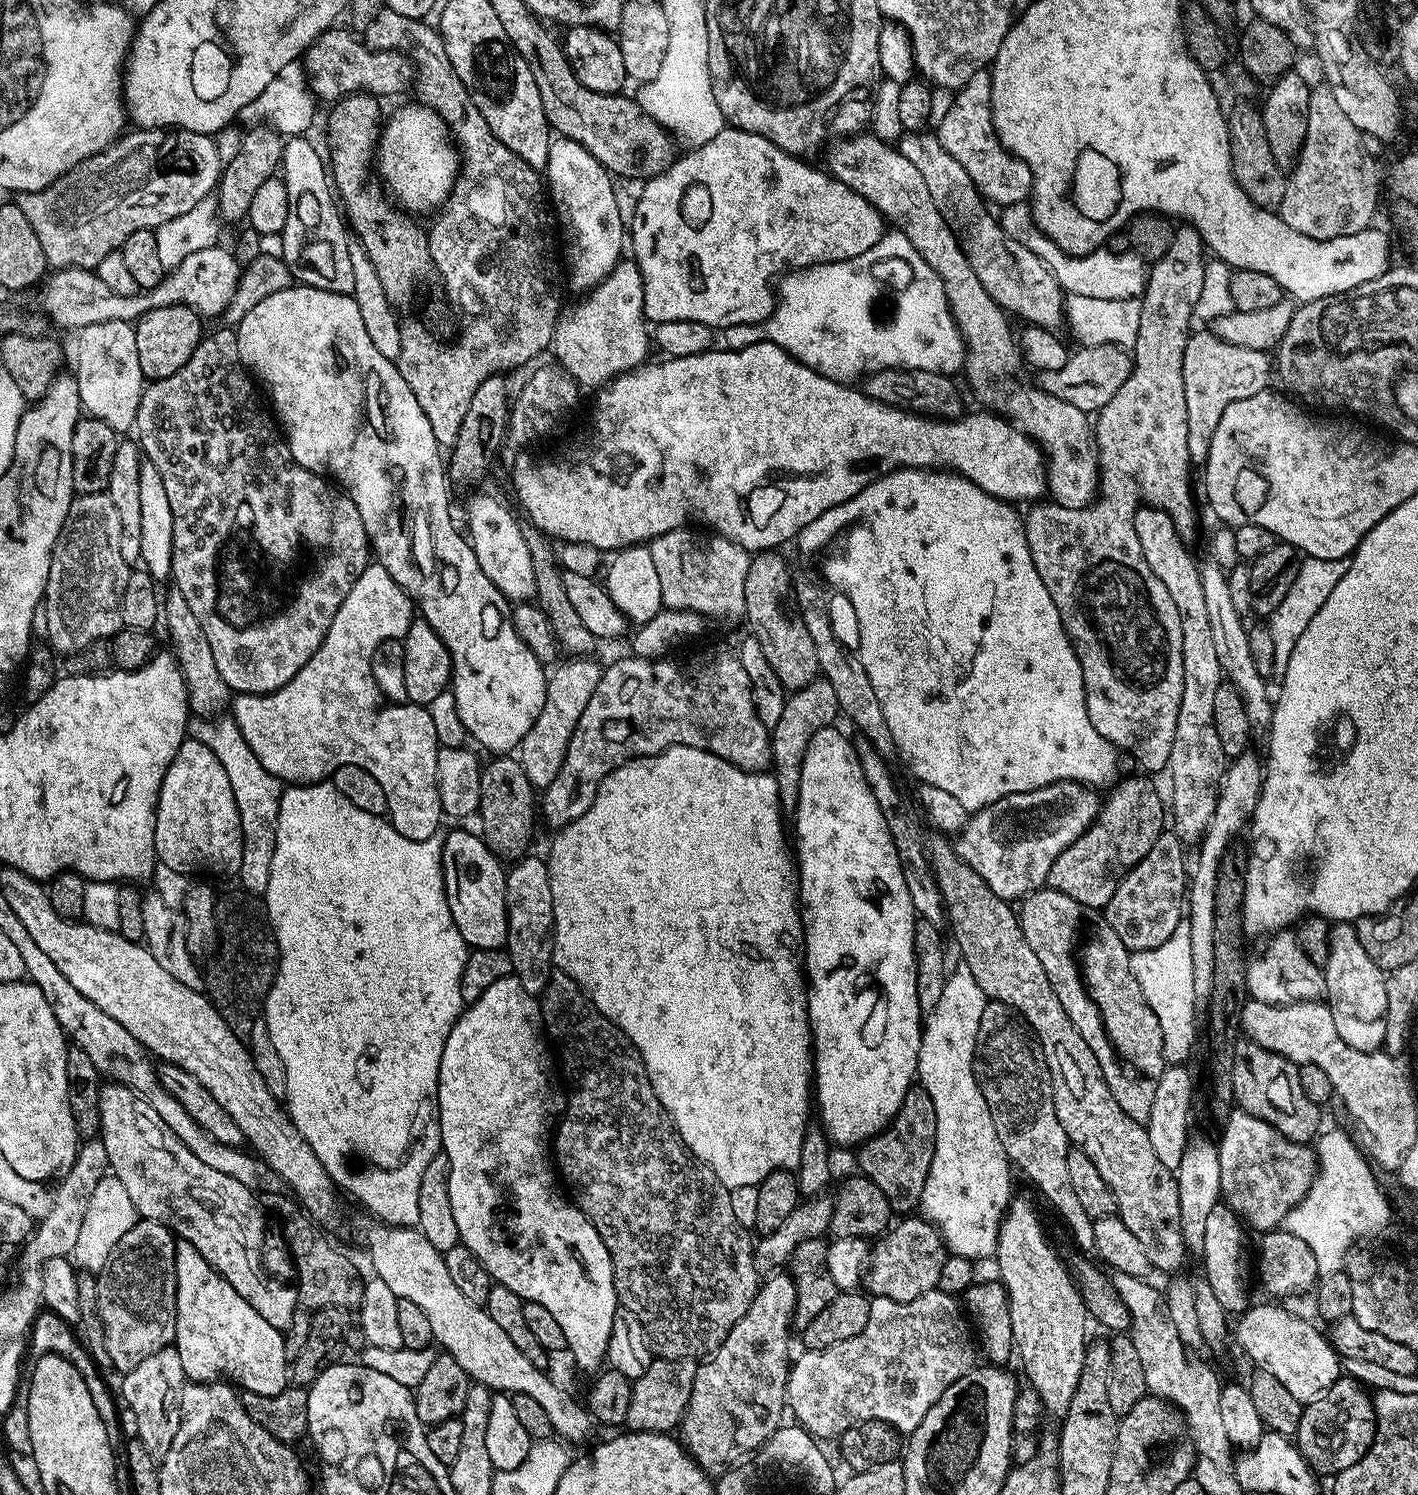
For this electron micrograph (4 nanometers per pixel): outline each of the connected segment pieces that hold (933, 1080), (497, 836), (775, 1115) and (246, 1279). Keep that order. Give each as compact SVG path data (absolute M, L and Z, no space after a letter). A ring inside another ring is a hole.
M963 962L957 963L957 968L953 972L951 969L944 977L942 998L938 1006L934 1006L934 1010L927 1013L923 1021L916 1067L919 1087L924 1088L926 1094L930 1094L930 1102L934 1102L934 1114L938 1114L934 1162L930 1162L930 1174L922 1190L919 1211L923 1218L931 1221L933 1227L940 1232L944 1247L951 1255L973 1262L984 1260L987 1256L988 1259L995 1257L1000 1227L1004 1215L1008 1212L1008 1206L1014 1199L1013 1169L1008 1156L1002 1150L1002 1142L998 1142L992 1115L986 1106L986 1098L976 1081L974 1071L978 1022L982 1022L982 1010L986 1010L989 1003L988 995L984 993L982 986L978 986L970 966Z
M500 754L482 768L482 798L478 820L484 823L482 839L501 861L515 862L529 851L528 843L532 840L532 823L538 820L538 796L532 787L530 778L526 778L526 770L522 770L519 759L512 754Z
M678 744L678 745L676 745L676 747L675 747L675 748L667 748L667 749L666 749L666 751L664 751L664 752L659 752L659 754L658 754L658 755L656 755L656 756L638 756L638 757L636 757L636 759L635 759L635 760L630 760L630 761L628 761L628 763L626 763L626 764L623 764L623 766L622 766L622 767L621 767L621 768L616 768L616 769L615 769L615 770L614 770L614 771L612 771L612 772L611 772L611 773L610 773L610 774L609 774L609 775L608 775L608 776L607 776L607 777L606 777L606 778L605 778L605 779L604 779L604 781L602 781L602 783L600 783L600 788L599 788L599 789L598 789L598 791L597 791L597 792L596 792L596 797L595 797L595 798L594 798L594 802L593 802L593 803L592 803L592 805L591 805L591 806L590 806L590 810L586 810L586 814L582 814L582 818L578 818L578 819L577 819L577 820L575 820L575 821L574 821L574 822L570 822L570 823L569 823L569 824L568 824L568 825L566 825L566 827L565 827L565 828L561 828L561 829L559 829L559 831L557 831L557 832L556 832L556 833L555 833L555 835L553 835L553 836L556 836L556 837L554 837L554 838L553 838L553 840L552 840L552 849L550 849L550 850L549 850L549 852L546 852L546 859L547 859L547 862L548 862L548 873L549 873L549 874L550 874L550 898L551 898L551 899L552 899L552 901L553 901L553 902L554 902L554 926L553 926L553 927L552 927L552 963L553 963L553 965L555 965L555 967L556 967L556 968L557 968L557 969L559 969L559 971L562 971L562 972L564 972L564 973L565 973L565 974L566 974L566 975L569 975L569 976L570 976L570 978L572 978L572 979L573 979L573 980L574 980L574 982L576 982L576 983L577 983L577 986L578 986L578 987L580 987L580 989L581 989L581 990L583 990L583 992L585 992L585 994L586 994L586 995L587 995L587 997L588 997L588 999L589 999L589 1000L591 1000L591 1001L592 1001L592 1004L593 1004L593 1005L594 1005L594 1007L596 1007L596 1008L597 1008L597 1010L598 1010L598 1011L600 1011L600 1012L601 1012L601 1014L603 1014L603 1015L604 1015L604 1017L605 1017L605 1018L606 1018L606 1019L607 1019L607 1020L609 1020L609 1021L610 1021L610 1022L614 1022L614 1023L615 1023L615 1024L617 1024L617 1026L619 1026L619 1028L620 1028L620 1029L622 1029L622 1030L623 1030L623 1032L624 1032L624 1033L625 1033L625 1034L626 1034L626 1038L630 1038L630 1042L631 1042L631 1043L632 1043L632 1044L633 1044L633 1045L634 1045L634 1046L635 1046L635 1048L636 1048L636 1049L637 1049L637 1050L638 1050L638 1054L639 1054L639 1055L640 1055L640 1057L641 1057L641 1058L642 1058L642 1062L643 1062L643 1063L644 1063L644 1069L645 1069L645 1070L646 1070L646 1074L647 1074L647 1075L648 1075L648 1077L649 1077L649 1078L650 1078L650 1082L651 1082L651 1083L652 1083L652 1085L653 1085L653 1086L654 1086L654 1090L655 1090L655 1091L656 1091L656 1097L658 1097L658 1098L659 1098L659 1099L660 1099L660 1101L661 1101L661 1102L662 1102L662 1106L663 1106L663 1107L664 1107L664 1109L665 1109L665 1110L667 1110L667 1112L668 1112L668 1114L669 1114L669 1116L671 1116L671 1117L672 1117L672 1123L673 1123L673 1124L675 1124L675 1125L676 1125L676 1129L678 1129L678 1131L679 1131L679 1132L680 1132L680 1134L681 1134L681 1136L683 1136L683 1137L684 1137L684 1143L685 1143L685 1144L687 1144L687 1145L688 1145L688 1147L689 1147L689 1148L691 1148L691 1149L692 1149L692 1152L693 1152L693 1154L695 1154L695 1155L696 1155L696 1157L698 1157L698 1158L699 1158L699 1160L701 1160L701 1161L702 1161L702 1162L703 1162L703 1164L705 1164L705 1165L706 1165L706 1166L710 1166L710 1170L714 1170L714 1174L715 1174L715 1175L716 1175L716 1177L717 1177L717 1178L718 1178L718 1182L722 1182L722 1186L726 1186L726 1187L727 1187L727 1188L729 1188L729 1190L731 1190L731 1189L734 1189L734 1188L737 1188L737 1187L738 1187L738 1186L756 1186L756 1185L757 1185L757 1184L760 1184L760 1183L762 1183L762 1182L763 1182L763 1180L764 1180L764 1179L766 1179L766 1178L767 1178L767 1177L768 1177L768 1176L769 1176L769 1175L770 1175L770 1174L774 1174L774 1173L775 1173L775 1172L776 1172L776 1171L778 1171L778 1169L779 1169L779 1168L786 1168L786 1169L789 1169L789 1170L795 1170L795 1169L797 1169L797 1168L799 1168L799 1166L800 1166L800 1159L801 1159L801 1158L802 1158L802 1138L803 1138L803 1137L804 1137L804 1135L805 1135L805 1134L806 1134L806 1130L807 1130L807 1129L808 1129L808 1127L809 1127L809 1126L810 1126L810 1120L808 1120L808 1104L809 1104L809 1108L810 1108L810 1101L811 1101L811 1100L812 1100L812 1099L813 1099L813 1096L814 1096L814 1092L813 1092L813 1088L814 1088L814 1053L813 1053L813 1050L812 1050L812 1033L811 1033L811 1031L810 1031L810 1029L809 1029L809 1026L808 1026L808 994L807 994L807 991L806 991L806 972L805 972L805 969L804 969L804 968L803 968L803 967L802 967L802 945L803 945L803 943L804 943L804 923L802 923L802 921L801 921L801 920L800 920L800 906L799 906L799 903L798 903L798 872L797 872L797 869L796 869L796 868L795 868L795 867L794 867L794 856L793 856L793 853L792 853L792 852L791 852L791 851L790 851L790 840L789 840L789 837L788 837L788 840L787 840L787 838L786 838L786 837L784 837L784 820L783 820L783 818L784 818L784 819L785 819L785 817L784 817L784 816L783 816L783 815L782 815L782 809L781 809L781 806L780 806L780 795L779 795L779 794L778 794L778 782L777 782L777 781L776 781L776 777L775 777L775 775L772 775L772 774L769 774L769 773L768 773L768 772L767 772L767 771L764 771L764 770L761 770L761 771L758 771L758 772L745 772L745 771L744 771L744 769L742 769L742 768L739 768L739 767L738 767L738 766L734 766L734 765L733 765L733 764L731 764L731 763L730 763L730 762L726 762L726 761L725 761L725 760L723 760L723 759L722 759L722 758L718 758L718 757L717 757L717 756L716 756L716 755L715 755L715 754L714 754L714 753L712 753L712 752L708 752L708 751L706 751L706 750L705 750L705 749L704 749L704 748L687 748L687 747L686 747L686 746L682 746L682 745L681 745L681 744Z
M115 1082L105 1083L100 1090L99 1096L99 1114L100 1114L100 1139L106 1146L106 1154L111 1175L118 1178L126 1186L130 1199L134 1202L137 1214L140 1218L153 1220L159 1224L164 1224L179 1239L190 1242L210 1266L214 1266L238 1290L270 1326L285 1330L291 1324L298 1309L298 1292L291 1283L283 1284L280 1280L271 1280L264 1273L264 1268L260 1265L260 1247L264 1244L264 1216L265 1209L261 1201L246 1187L242 1182L234 1178L226 1178L219 1170L210 1170L206 1162L199 1158L194 1158L194 1154L158 1118L158 1110L150 1106L142 1096L139 1096L134 1090L130 1090L124 1084Z

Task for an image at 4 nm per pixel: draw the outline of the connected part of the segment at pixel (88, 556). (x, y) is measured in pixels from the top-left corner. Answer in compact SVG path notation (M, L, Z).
M107 491L98 494L77 495L72 501L66 522L56 539L50 562L50 574L44 587L42 624L48 627L47 643L60 654L91 648L107 641L124 627L122 622L122 594L126 594L126 582L130 566L122 558L122 522L118 522L118 510Z

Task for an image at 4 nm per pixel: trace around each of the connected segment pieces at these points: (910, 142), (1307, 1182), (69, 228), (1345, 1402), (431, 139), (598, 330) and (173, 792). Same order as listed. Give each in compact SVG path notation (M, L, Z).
M930 130L903 133L896 147L904 158L921 171L945 223L959 234L961 248L978 282L985 287L986 294L990 294L990 298L994 298L994 302L998 302L1005 312L1013 317L1021 316L1028 320L1024 322L1029 325L1059 329L1059 324L1060 327L1062 324L1062 301L1066 293L1061 290L1058 278L1054 278L1038 254L1026 250L1022 242L1014 242L1014 238L1002 230L999 219L993 213L991 216L989 205L974 186L966 168L942 146L939 135Z
M1233 1110L1228 1113L1223 1124L1224 1133L1218 1136L1220 1194L1223 1203L1227 1204L1229 1208L1233 1208L1249 1229L1257 1228L1257 1233L1263 1234L1279 1229L1283 1225L1286 1214L1290 1214L1292 1207L1302 1202L1302 1198L1310 1190L1312 1183L1316 1181L1318 1165L1315 1151L1308 1144L1299 1144L1286 1138L1278 1130L1274 1130L1274 1126L1270 1126L1270 1122L1266 1122L1254 1114Z
M185 128L128 130L109 148L86 158L50 186L37 192L19 193L14 203L26 214L30 226L34 226L34 234L38 234L38 242L42 242L42 254L46 254L53 269L95 270L98 262L121 248L134 230L161 228L170 218L178 218L178 214L186 214L186 210L194 210L198 202L209 199L217 191L221 171L220 151L212 136Z
M1348 1374L1341 1375L1340 1379L1332 1383L1316 1400L1304 1405L1304 1413L1298 1422L1298 1430L1294 1443L1300 1452L1307 1458L1313 1469L1318 1470L1321 1477L1335 1477L1336 1473L1354 1466L1370 1450L1376 1441L1376 1406L1373 1397Z
M412 104L398 109L389 120L387 117L383 121L380 145L374 160L379 175L382 178L384 175L388 182L387 191L403 211L409 214L435 213L448 201L462 171L462 156L453 133L445 127L442 117L424 104Z
M621 258L605 280L598 281L581 296L584 297L557 320L550 348L553 353L556 351L555 359L560 367L565 368L576 379L577 385L599 390L611 384L622 373L639 368L649 359L650 328L644 319L644 279L635 259Z
M185 738L178 746L178 754L174 754L174 758L170 762L170 766L166 770L164 775L164 781L160 787L160 801L156 803L156 825L154 826L154 846L156 847L156 858L159 863L165 864L172 870L184 873L188 878L194 877L193 875L197 872L197 877L200 878L212 878L208 876L232 876L235 877L239 873L240 867L242 866L242 858L244 857L244 835L242 834L242 826L240 825L240 819L238 818L238 802L234 802L234 790L230 790L230 778L226 778L226 770L222 770L222 762L218 762L218 754L214 754L214 750L210 750L210 746L206 746L200 740L194 740L191 738Z

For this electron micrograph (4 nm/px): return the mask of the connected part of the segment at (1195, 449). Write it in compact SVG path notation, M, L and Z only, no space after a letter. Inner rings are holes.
M1210 330L1193 331L1189 335L1182 358L1182 382L1186 386L1186 446L1193 465L1207 465L1210 438L1214 438L1226 406L1230 406L1230 402L1248 400L1250 394L1265 391L1271 376L1274 376L1274 364L1267 351L1234 346L1219 340Z

